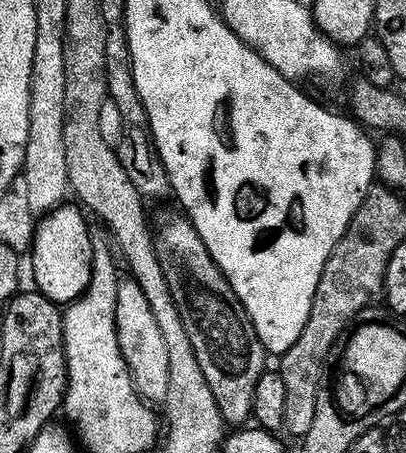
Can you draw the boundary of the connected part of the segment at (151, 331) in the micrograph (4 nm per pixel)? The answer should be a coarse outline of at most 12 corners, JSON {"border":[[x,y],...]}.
{"border":[[118,280],[115,319],[133,386],[167,395],[167,347],[137,281]]}

